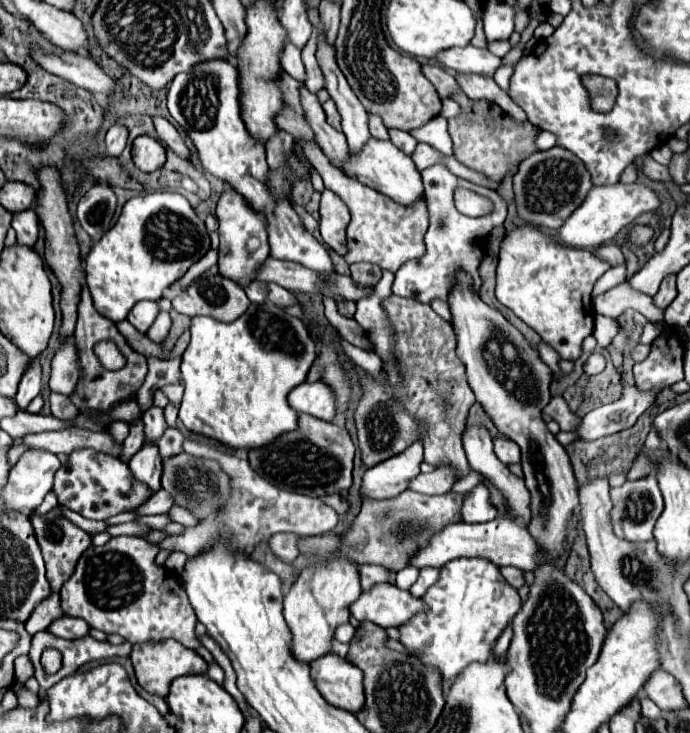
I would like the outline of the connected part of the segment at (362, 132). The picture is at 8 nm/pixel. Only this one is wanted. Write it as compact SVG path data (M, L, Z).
M309 10L309 20L311 24L315 24L319 28L319 46L317 46L317 60L319 66L323 70L325 76L325 88L331 94L331 98L335 100L339 114L341 114L341 124L343 124L343 134L347 136L349 148L353 154L359 154L363 150L363 146L371 140L371 132L367 126L367 112L361 106L361 102L357 100L357 96L353 94L351 86L347 84L343 72L339 70L337 62L335 62L335 50L329 50L323 44L321 38L321 22L319 22L319 14L315 10Z

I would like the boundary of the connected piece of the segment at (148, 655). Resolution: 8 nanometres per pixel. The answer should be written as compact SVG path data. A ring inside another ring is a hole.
M175 640L135 644L133 650L131 650L131 662L133 662L139 686L143 690L147 690L149 694L157 694L157 696L163 696L163 698L169 694L169 686L177 676L203 674L207 670L207 662L195 650L189 650Z

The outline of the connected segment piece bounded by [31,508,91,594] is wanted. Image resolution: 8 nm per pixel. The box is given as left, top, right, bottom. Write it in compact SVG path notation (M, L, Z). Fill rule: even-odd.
M57 508L47 512L45 516L37 516L33 514L31 516L31 522L33 522L33 528L35 528L35 536L37 536L37 542L41 546L41 552L43 552L43 558L45 558L45 566L47 566L47 580L51 584L51 590L57 594L63 586L63 582L73 574L73 568L79 560L79 556L91 546L91 536L87 532L83 532L81 528L73 526Z

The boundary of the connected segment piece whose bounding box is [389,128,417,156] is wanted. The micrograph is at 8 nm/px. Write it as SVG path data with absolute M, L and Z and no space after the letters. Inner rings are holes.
M391 128L391 130L389 130L389 136L391 136L391 142L393 142L399 150L403 150L407 156L411 156L411 154L415 152L417 140L413 140L409 132L403 132L403 130L395 130L395 128Z

